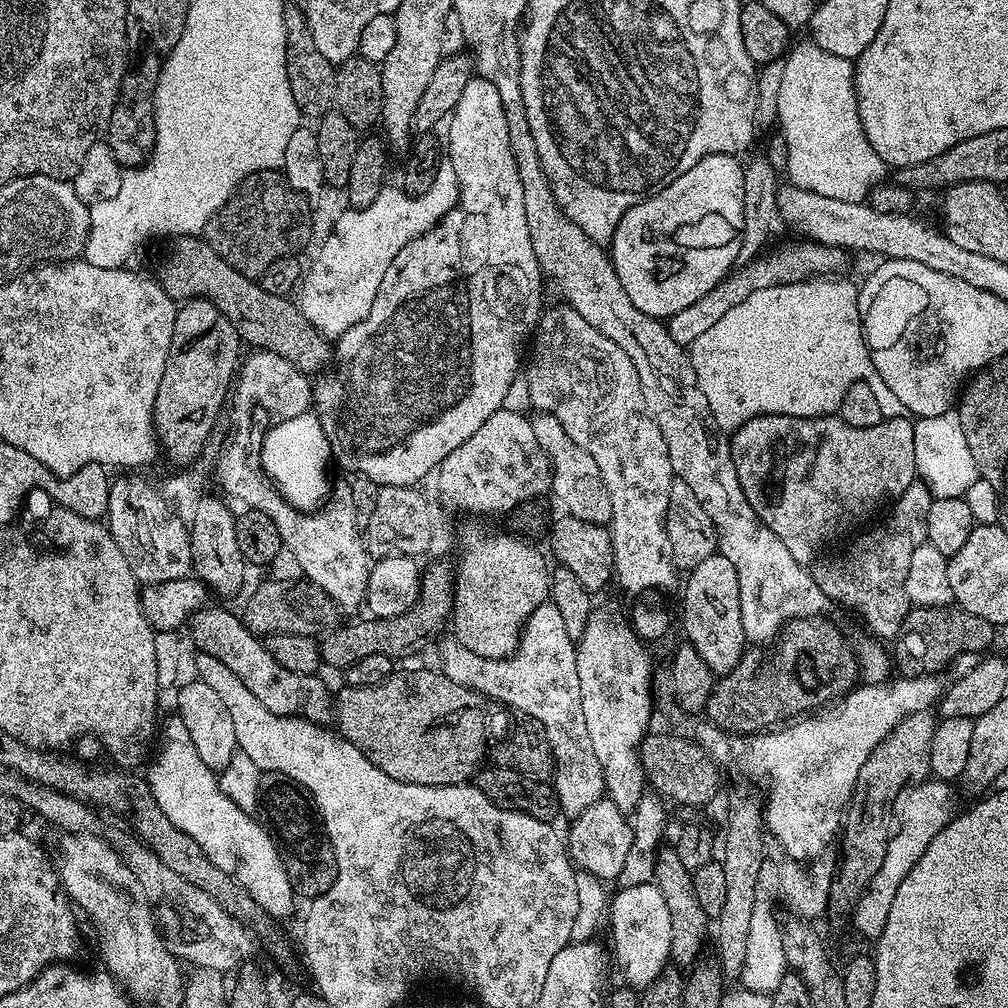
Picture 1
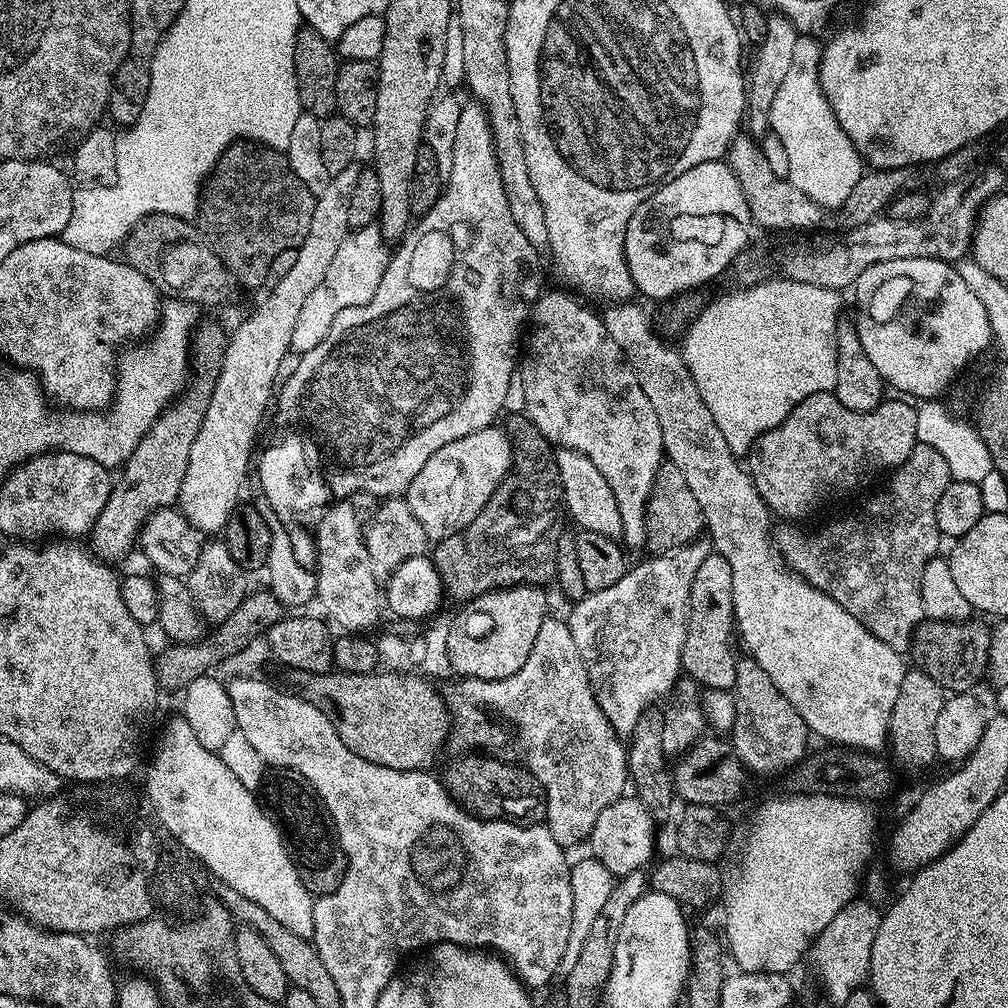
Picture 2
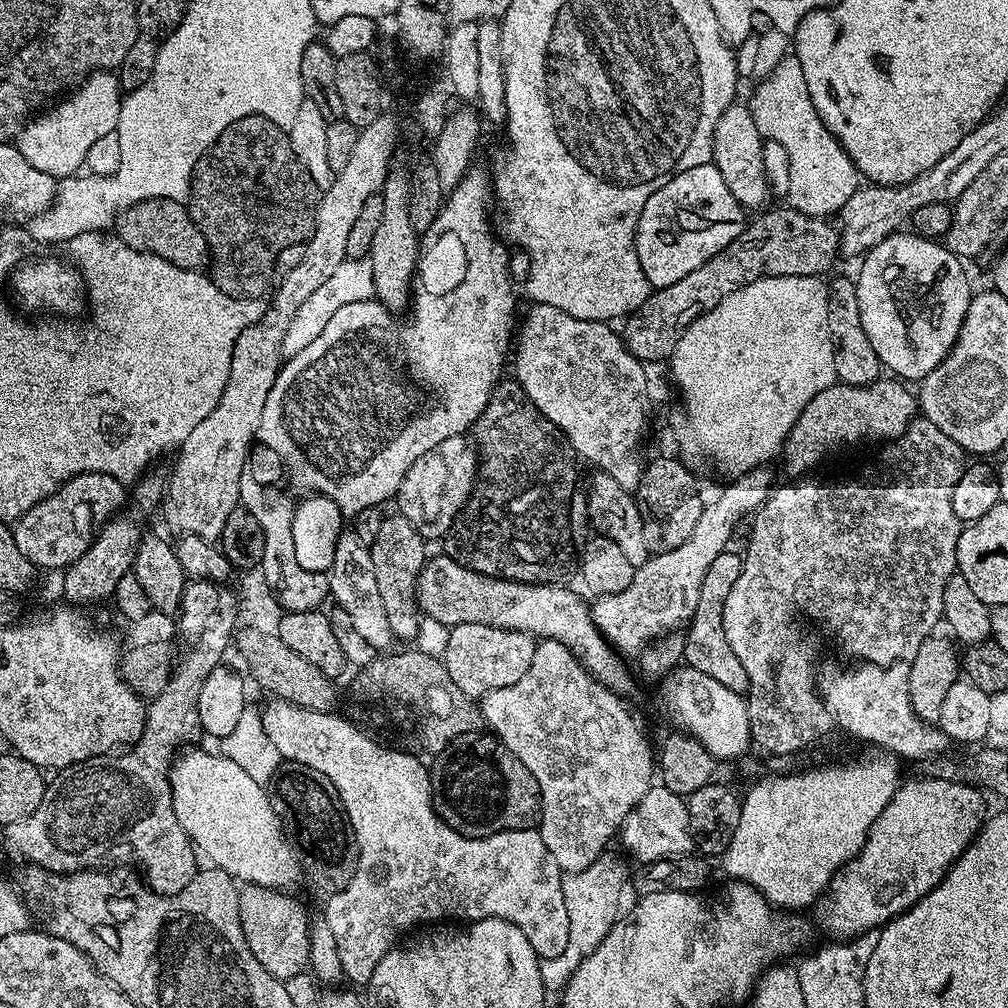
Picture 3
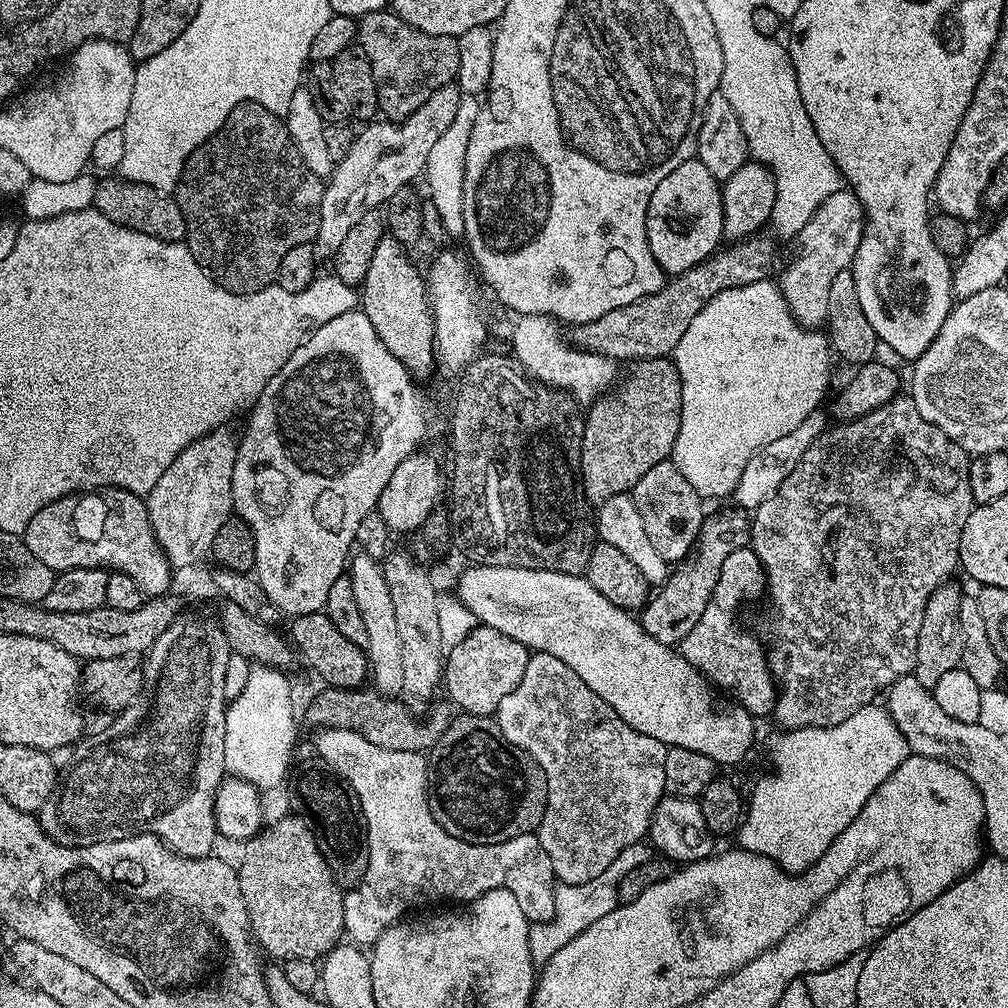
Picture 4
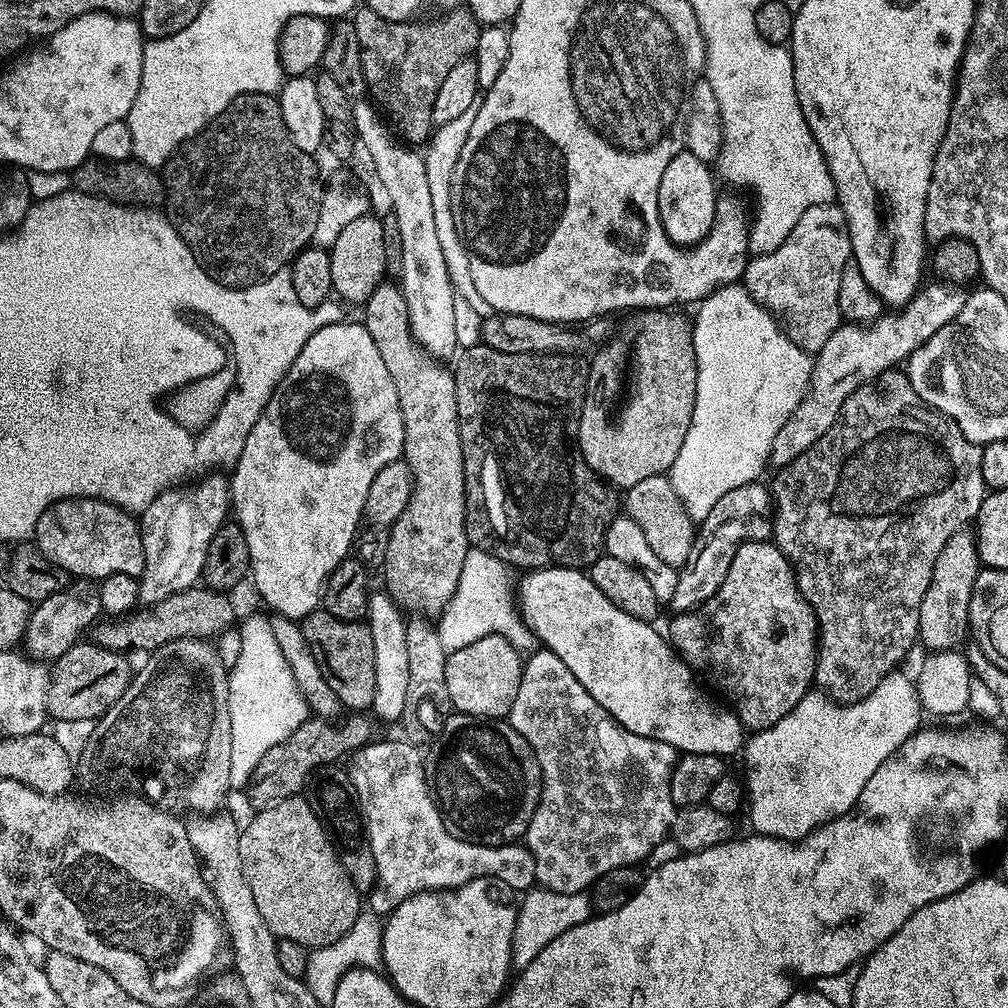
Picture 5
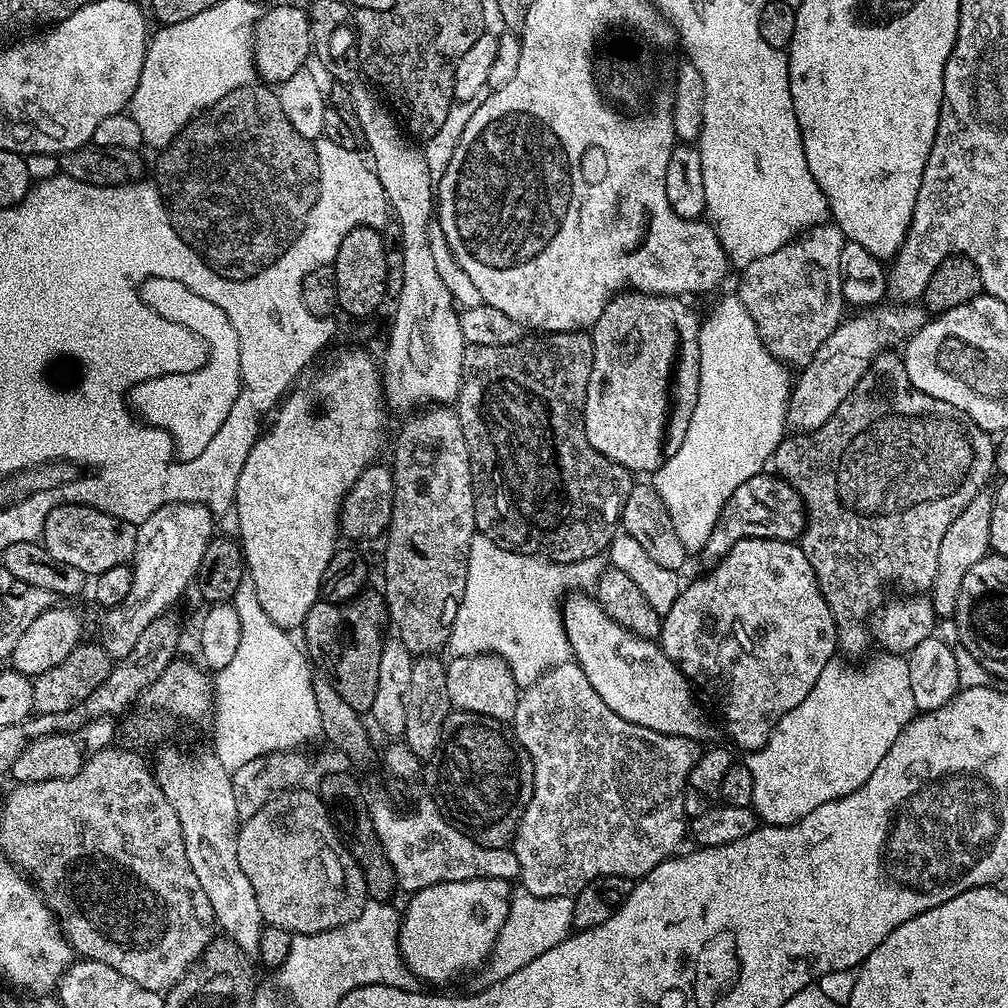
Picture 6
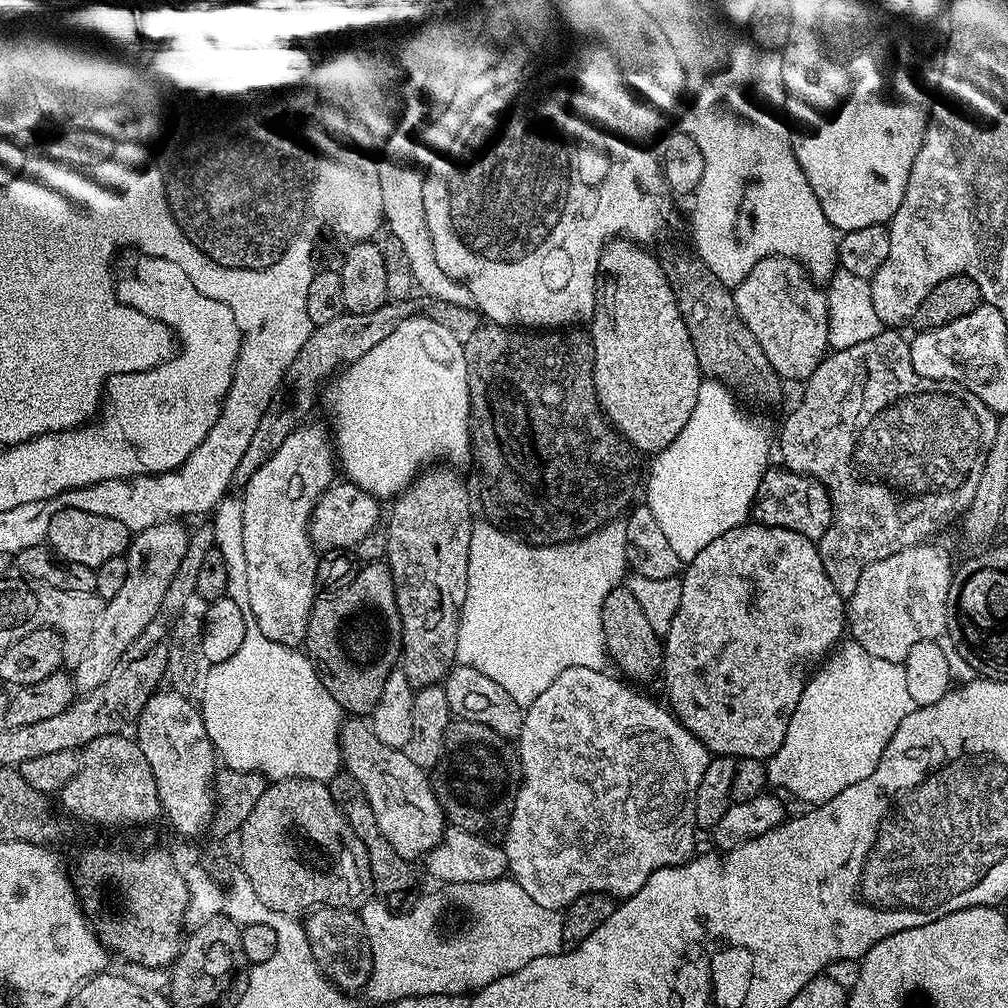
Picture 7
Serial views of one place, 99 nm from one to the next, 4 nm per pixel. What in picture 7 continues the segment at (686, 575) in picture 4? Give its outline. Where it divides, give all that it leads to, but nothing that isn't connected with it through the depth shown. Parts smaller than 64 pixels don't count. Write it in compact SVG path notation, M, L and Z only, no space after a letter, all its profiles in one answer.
M772 466L765 472L758 486L750 516L755 523L794 530L794 534L802 534L819 542L822 534L826 534L826 530L832 525L832 503L828 491L819 480L791 472L783 466Z

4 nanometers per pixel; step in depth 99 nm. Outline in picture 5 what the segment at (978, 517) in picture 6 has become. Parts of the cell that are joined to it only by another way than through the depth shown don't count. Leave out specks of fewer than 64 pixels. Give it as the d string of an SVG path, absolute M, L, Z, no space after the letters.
M971 531L956 532L946 542L946 546L942 546L942 554L938 554L938 562L934 562L930 586L926 586L926 594L922 594L922 606L918 614L918 640L921 645L925 644L928 647L929 653L951 652L961 647L964 636L966 640L970 632L970 594L974 590L974 582L981 567L976 537Z

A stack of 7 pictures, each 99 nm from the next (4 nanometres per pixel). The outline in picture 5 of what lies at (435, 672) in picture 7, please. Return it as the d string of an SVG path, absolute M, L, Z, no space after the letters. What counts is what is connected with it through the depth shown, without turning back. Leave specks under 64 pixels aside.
M381 282L362 305L362 323L370 330L390 378L394 378L394 390L398 390L398 406L402 406L404 422L403 459L412 471L412 493L406 510L390 525L389 536L384 545L384 584L389 596L408 614L419 614L424 618L436 618L443 612L448 599L458 586L462 574L462 562L470 547L466 534L466 494L464 493L464 459L462 438L458 430L458 402L456 401L456 378L451 367L437 357L425 352L410 330L410 318L406 310L406 298L399 283Z

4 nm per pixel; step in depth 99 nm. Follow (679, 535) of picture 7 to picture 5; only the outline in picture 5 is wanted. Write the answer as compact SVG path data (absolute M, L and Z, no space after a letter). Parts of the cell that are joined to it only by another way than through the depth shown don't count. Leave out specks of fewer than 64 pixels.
M743 283L715 288L707 298L699 301L696 310L696 320L694 316L691 321L696 359L694 418L690 422L690 430L686 430L686 442L682 442L678 458L674 458L666 473L693 522L704 520L722 494L730 494L730 490L738 490L738 486L753 483L759 477L756 475L766 468L774 437L782 426L786 426L786 418L798 410L808 394L813 361L809 353L786 338L775 318L757 304L756 299L744 289Z

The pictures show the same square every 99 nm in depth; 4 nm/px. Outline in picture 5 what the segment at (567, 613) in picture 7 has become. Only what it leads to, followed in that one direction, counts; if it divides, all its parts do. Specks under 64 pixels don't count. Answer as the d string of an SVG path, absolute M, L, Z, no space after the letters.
M469 547L466 562L462 562L458 586L448 599L448 605L440 613L436 624L444 652L462 650L462 646L470 646L470 642L478 642L478 638L487 636L504 636L515 648L521 650L533 647L532 631L524 623L514 599L514 580L512 584L511 574L513 575L509 565L503 564L488 552Z

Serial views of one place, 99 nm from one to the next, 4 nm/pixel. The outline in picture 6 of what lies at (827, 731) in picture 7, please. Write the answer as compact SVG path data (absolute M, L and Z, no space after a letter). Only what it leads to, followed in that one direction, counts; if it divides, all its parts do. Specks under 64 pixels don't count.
M900 654L879 655L873 660L866 661L861 668L847 668L846 665L839 664L839 662L827 664L822 670L822 674L818 674L818 682L814 682L814 690L810 690L810 694L806 694L806 698L802 698L802 702L798 702L798 706L794 706L794 710L790 710L790 714L781 718L778 726L762 747L747 755L744 763L750 770L750 778L754 778L752 808L765 825L796 824L803 816L810 814L810 810L818 810L818 806L822 806L826 802L841 800L846 794L858 790L858 786L862 786L862 782L866 782L866 778L870 778L870 774L874 774L878 762L882 762L882 758L886 758L886 750L890 750L890 746L894 746L894 738L898 738L898 734L902 734L902 730L911 722L912 717L917 715L918 709L914 702L912 687L910 687L910 666L907 659Z

